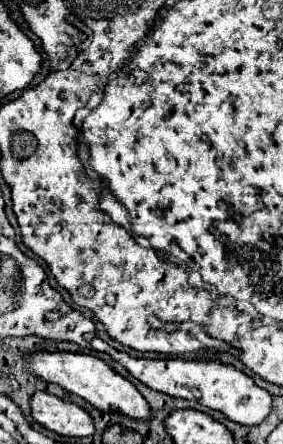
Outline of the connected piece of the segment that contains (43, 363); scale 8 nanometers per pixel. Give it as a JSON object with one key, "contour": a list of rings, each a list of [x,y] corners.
{"contour":[[[34,352],[26,358],[30,372],[46,382],[58,384],[70,394],[76,394],[90,402],[94,408],[102,412],[122,412],[134,420],[148,420],[152,416],[150,406],[142,398],[142,394],[134,388],[132,382],[116,374],[104,360],[90,354],[72,354],[72,352]]]}

